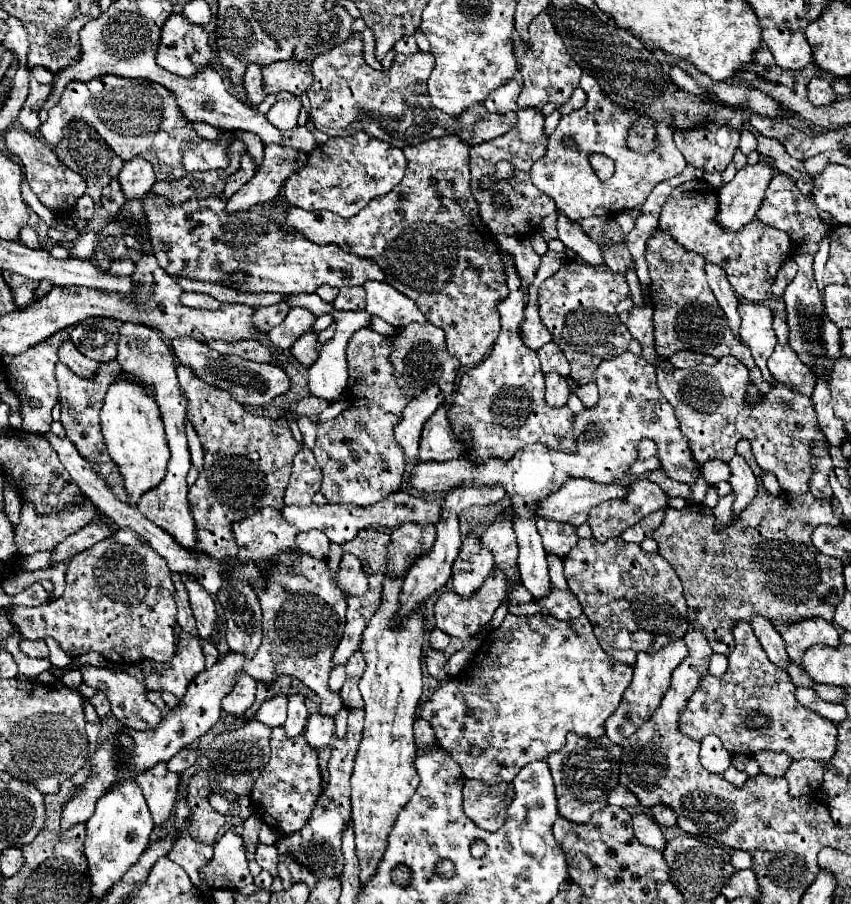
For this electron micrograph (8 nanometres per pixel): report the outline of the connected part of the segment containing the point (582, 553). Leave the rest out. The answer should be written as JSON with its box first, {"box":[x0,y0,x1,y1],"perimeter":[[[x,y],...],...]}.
{"box":[563,538,689,666],"perimeter":[[[589,538],[579,540],[563,564],[567,584],[591,620],[601,648],[615,660],[633,666],[637,652],[655,652],[689,632],[683,586],[659,554],[649,554],[639,544],[627,544],[621,538],[607,542]]]}

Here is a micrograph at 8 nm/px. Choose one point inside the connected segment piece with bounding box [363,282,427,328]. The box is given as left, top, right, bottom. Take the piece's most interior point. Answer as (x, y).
(383, 300)

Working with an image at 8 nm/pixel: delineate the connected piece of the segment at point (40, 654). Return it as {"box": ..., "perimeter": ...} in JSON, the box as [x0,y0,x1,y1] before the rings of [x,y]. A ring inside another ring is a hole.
{"box":[21,640,49,658],"perimeter":[[[23,640],[21,642],[21,650],[29,656],[29,658],[47,658],[49,656],[49,648],[45,644],[45,640]]]}

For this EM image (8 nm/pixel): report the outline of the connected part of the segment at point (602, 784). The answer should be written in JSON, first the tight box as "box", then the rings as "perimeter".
{"box":[547,734,619,824],"perimeter":[[[575,734],[567,736],[567,744],[547,758],[561,818],[573,824],[587,824],[593,812],[599,812],[607,806],[607,796],[617,786],[617,774],[613,770],[619,766],[619,756],[619,744],[607,740],[607,736],[601,736],[599,740],[587,740]]]}

